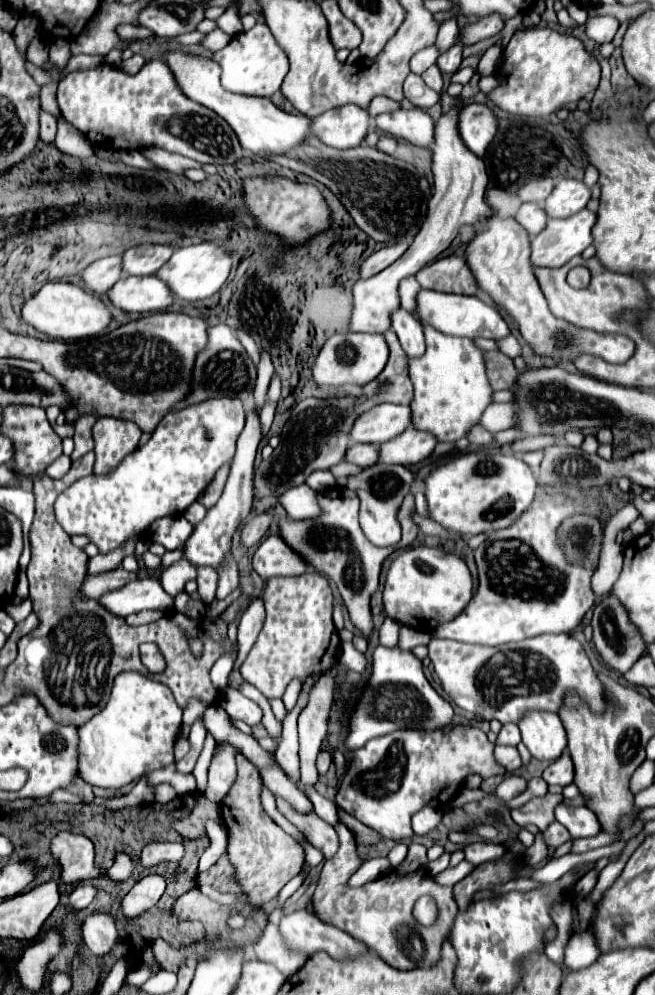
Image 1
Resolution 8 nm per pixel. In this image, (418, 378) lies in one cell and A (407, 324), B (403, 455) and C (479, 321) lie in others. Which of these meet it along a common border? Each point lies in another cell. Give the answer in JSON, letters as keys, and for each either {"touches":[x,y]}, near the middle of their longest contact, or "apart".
{"A":{"touches":[424,343]},"B":{"touches":[425,431]},"C":{"touches":[445,332]}}

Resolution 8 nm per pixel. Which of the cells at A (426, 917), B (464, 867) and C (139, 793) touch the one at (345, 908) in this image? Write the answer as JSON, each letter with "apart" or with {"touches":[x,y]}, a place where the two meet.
{"A":{"touches":[416,918]},"B":{"touches":[440,884]},"C":"apart"}

